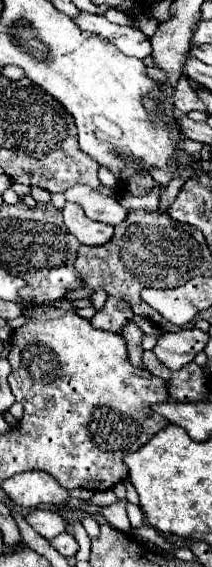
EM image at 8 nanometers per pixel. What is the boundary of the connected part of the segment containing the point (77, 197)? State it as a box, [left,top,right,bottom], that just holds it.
[65,185,127,225]

